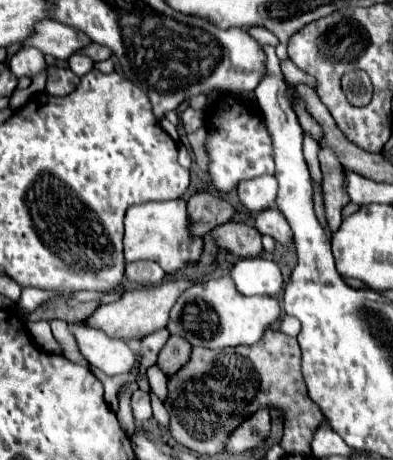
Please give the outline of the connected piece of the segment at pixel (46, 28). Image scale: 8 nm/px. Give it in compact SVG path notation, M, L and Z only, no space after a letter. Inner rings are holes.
M43 20L33 26L31 36L25 40L25 46L33 46L43 54L49 54L57 60L67 60L73 52L91 44L87 36L81 32L53 20Z

